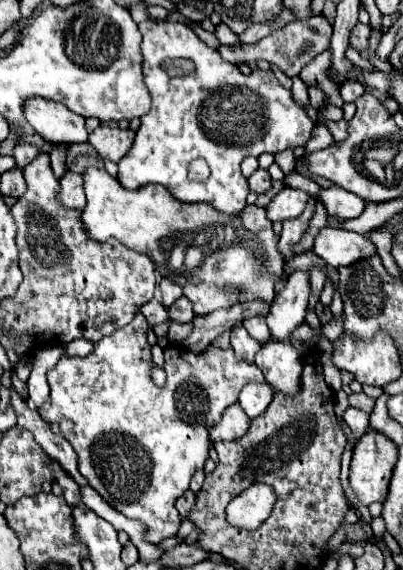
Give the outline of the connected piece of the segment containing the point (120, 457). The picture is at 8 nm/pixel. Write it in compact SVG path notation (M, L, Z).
M142 313L134 317L124 329L102 337L94 351L86 357L62 357L58 365L48 371L50 395L38 409L46 423L56 423L60 433L72 443L78 453L78 469L88 479L106 503L124 513L130 519L146 523L146 539L160 543L166 537L178 533L180 515L174 507L176 499L188 491L190 479L198 469L204 469L210 451L208 427L220 421L226 407L238 401L238 395L248 383L264 383L264 375L254 363L236 359L234 349L220 349L210 345L204 353L190 353L182 347L166 347L164 371L168 381L164 387L156 387L152 381L152 351L146 341L148 323Z

